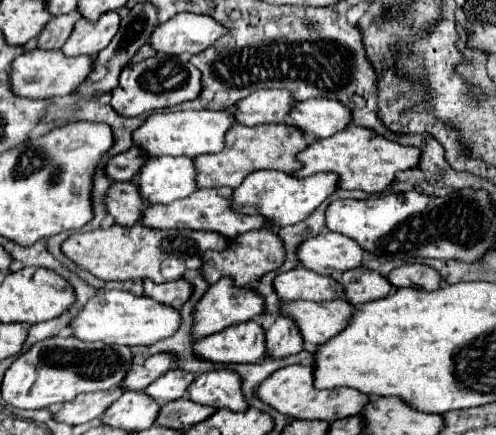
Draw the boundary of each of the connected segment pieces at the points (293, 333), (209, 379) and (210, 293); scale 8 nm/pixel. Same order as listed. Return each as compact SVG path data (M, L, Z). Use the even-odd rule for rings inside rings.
M279 316L275 320L275 324L267 330L265 346L267 346L265 356L287 358L287 356L299 354L303 350L303 340L301 340L301 334L297 332L297 326L293 324L293 320Z
M213 370L197 376L189 386L189 398L211 408L227 408L231 412L247 410L241 380L231 370Z
M221 278L219 282L211 284L207 288L207 292L203 294L203 298L195 304L191 336L197 340L197 338L203 338L203 336L221 332L223 328L227 328L231 324L241 324L245 320L253 320L257 314L263 312L261 306L263 306L263 300L261 300L259 294L255 294L255 290L251 290L251 288L235 288L233 280Z

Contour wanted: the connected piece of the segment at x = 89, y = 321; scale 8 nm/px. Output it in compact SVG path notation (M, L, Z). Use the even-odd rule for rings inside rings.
M99 290L71 320L69 328L75 338L83 342L105 342L121 346L149 346L171 336L179 328L179 312L171 306L163 306L147 296L133 296L125 290Z

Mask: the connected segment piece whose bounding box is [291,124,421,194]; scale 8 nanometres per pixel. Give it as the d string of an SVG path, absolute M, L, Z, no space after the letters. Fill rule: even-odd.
M347 126L345 130L337 132L335 136L315 140L311 146L307 146L301 154L297 154L297 160L303 164L301 170L293 172L295 178L305 178L317 172L333 172L339 174L337 188L343 190L363 190L367 194L381 194L391 182L395 172L409 170L417 166L419 150L401 146L395 142L389 142L387 138L373 134L373 130L365 130L361 126Z

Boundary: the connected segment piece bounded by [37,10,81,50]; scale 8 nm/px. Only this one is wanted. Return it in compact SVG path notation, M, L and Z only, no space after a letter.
M75 10L69 12L69 14L61 14L61 16L51 18L45 24L45 28L39 34L39 38L37 38L37 48L41 48L41 50L59 50L65 44L65 40L69 38L69 34L73 30L73 24L79 18L81 16Z

